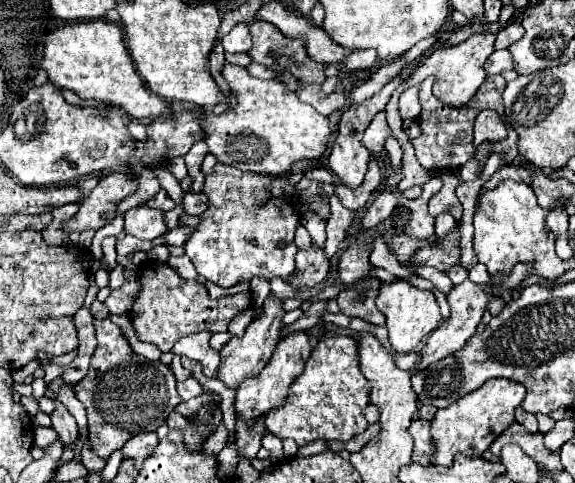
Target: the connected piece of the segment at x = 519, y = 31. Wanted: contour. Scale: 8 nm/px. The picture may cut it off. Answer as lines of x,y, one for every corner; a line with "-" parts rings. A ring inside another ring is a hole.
508,22
498,34
496,34
496,50
508,48
512,42
516,42
518,38
522,38
524,28
518,22

